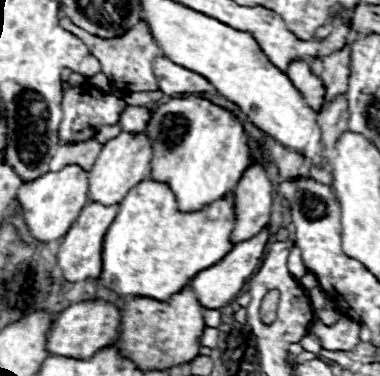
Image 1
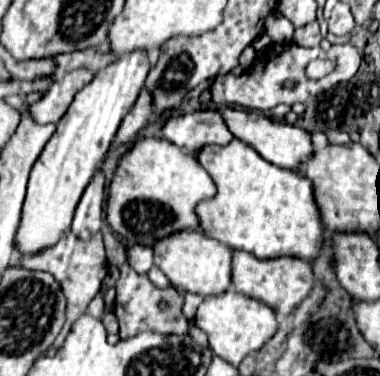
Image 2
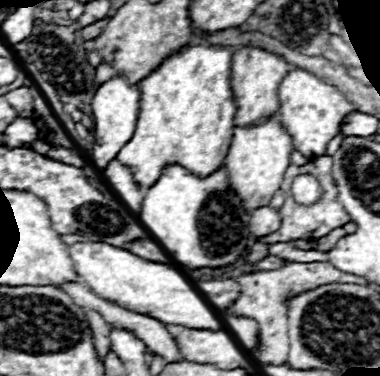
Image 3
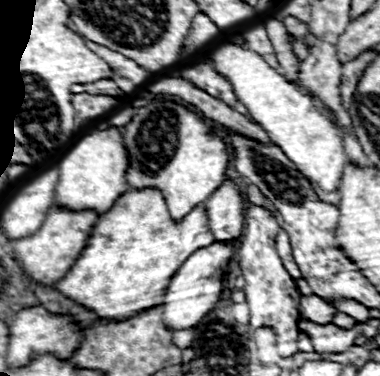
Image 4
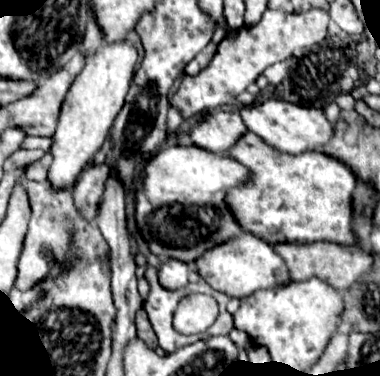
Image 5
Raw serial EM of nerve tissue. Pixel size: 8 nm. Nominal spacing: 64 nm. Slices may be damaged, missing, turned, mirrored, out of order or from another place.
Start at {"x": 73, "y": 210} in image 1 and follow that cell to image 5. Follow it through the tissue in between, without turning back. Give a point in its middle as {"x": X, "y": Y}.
{"x": 295, "y": 322}

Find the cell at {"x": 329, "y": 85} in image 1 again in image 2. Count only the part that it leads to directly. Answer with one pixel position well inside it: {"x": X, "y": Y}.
{"x": 34, "y": 70}

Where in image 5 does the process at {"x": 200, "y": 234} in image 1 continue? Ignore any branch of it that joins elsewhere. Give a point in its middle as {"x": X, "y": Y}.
{"x": 307, "y": 197}

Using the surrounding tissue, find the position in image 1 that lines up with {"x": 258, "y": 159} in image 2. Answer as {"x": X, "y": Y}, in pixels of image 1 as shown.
{"x": 201, "y": 266}

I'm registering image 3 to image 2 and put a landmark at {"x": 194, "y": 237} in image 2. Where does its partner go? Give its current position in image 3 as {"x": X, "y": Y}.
{"x": 230, "y": 180}

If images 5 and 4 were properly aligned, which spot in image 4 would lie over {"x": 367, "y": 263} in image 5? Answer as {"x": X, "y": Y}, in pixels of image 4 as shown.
{"x": 21, "y": 296}

